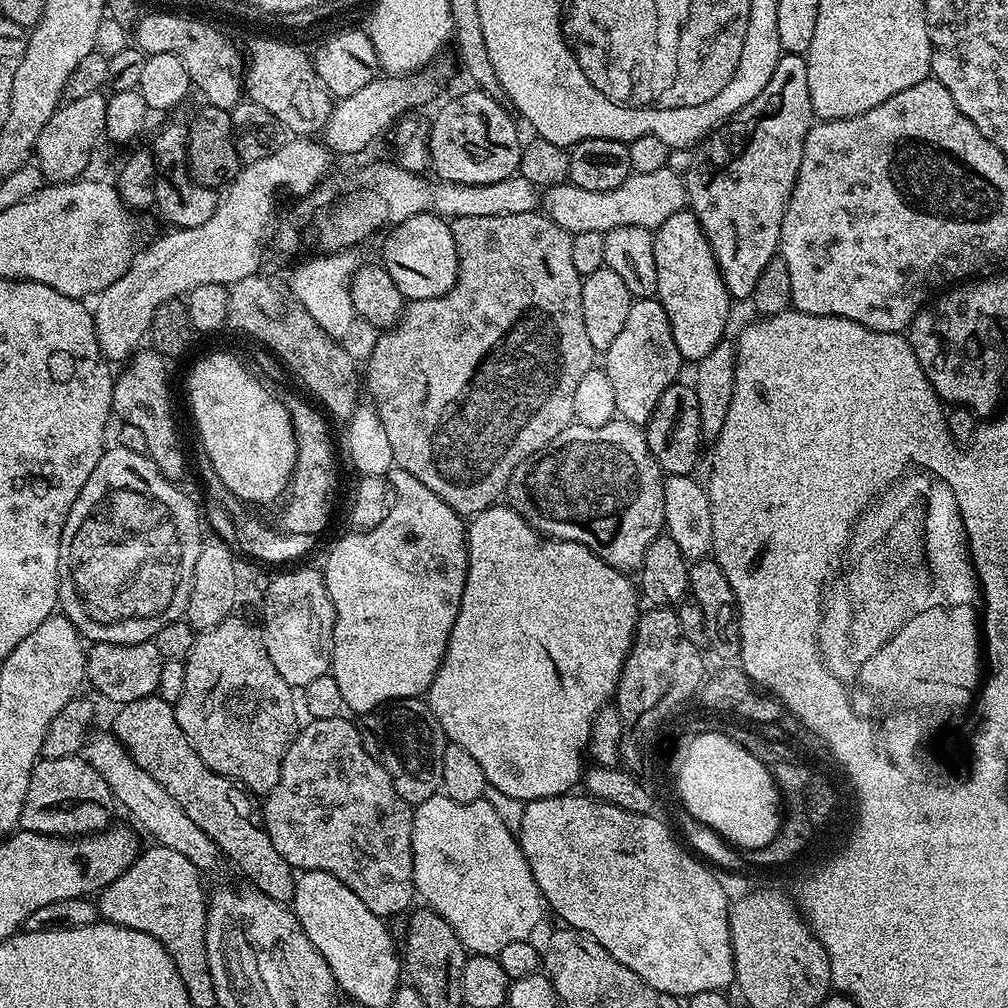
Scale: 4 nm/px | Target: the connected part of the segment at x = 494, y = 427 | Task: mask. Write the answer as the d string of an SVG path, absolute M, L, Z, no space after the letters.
M539 211L526 214L502 214L490 218L458 218L451 221L454 234L454 246L458 250L458 274L454 286L438 298L413 300L405 303L404 313L391 328L381 331L368 356L368 369L363 369L362 384L372 395L371 403L386 430L386 439L390 441L392 463L395 467L414 474L426 490L434 490L446 506L450 506L461 518L477 516L482 510L493 507L496 500L508 491L508 483L514 470L524 460L529 460L536 452L542 451L562 430L574 423L574 390L578 382L597 363L598 353L590 346L586 335L586 322L582 322L582 286L584 281L574 270L571 261L570 242L572 233L560 228L547 214Z

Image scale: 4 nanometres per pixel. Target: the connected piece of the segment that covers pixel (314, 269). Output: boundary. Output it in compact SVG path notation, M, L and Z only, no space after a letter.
M352 250L320 254L324 256L298 265L292 272L292 280L290 279L292 293L298 298L298 302L302 302L302 306L306 306L306 310L310 310L310 318L314 318L314 322L318 322L318 326L322 326L326 334L337 338L344 338L352 328L352 320L354 321L348 285L358 271L356 254Z

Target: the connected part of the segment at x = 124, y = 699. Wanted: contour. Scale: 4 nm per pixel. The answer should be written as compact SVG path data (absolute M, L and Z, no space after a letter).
M152 640L137 644L93 643L86 652L86 680L106 699L113 700L113 705L138 702L138 698L157 695L164 662L162 654L158 654L158 646Z

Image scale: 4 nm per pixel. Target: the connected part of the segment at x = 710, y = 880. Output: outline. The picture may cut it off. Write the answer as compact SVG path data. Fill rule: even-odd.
M565 794L563 796L551 796L541 800L530 800L525 803L522 822L518 829L520 849L530 866L530 874L534 874L534 882L538 882L538 890L544 898L545 905L552 908L561 916L567 927L575 928L578 932L584 932L598 946L602 946L622 966L634 970L638 978L642 978L658 994L668 996L681 996L687 998L699 992L724 992L733 987L736 979L734 970L734 954L732 953L732 939L728 926L728 909L730 907L730 895L720 885L717 873L703 859L697 858L679 839L672 837L672 832L660 820L655 820L655 815L641 814L639 812L627 812L613 804L604 804L601 800L593 800L587 794Z

